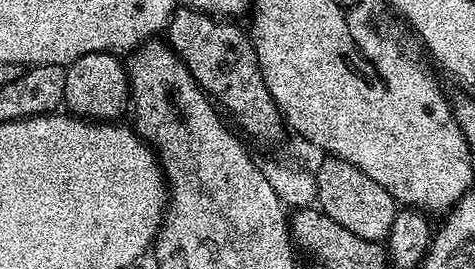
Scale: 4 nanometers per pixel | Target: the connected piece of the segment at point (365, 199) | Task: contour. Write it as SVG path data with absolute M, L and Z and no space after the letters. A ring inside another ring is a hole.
M331 156L321 157L320 167L315 167L316 175L316 200L319 209L324 211L330 220L335 220L342 224L349 232L354 232L354 236L362 236L362 240L383 243L390 232L390 224L394 224L398 204L382 188L382 184L374 184L366 172L354 168L341 158Z

